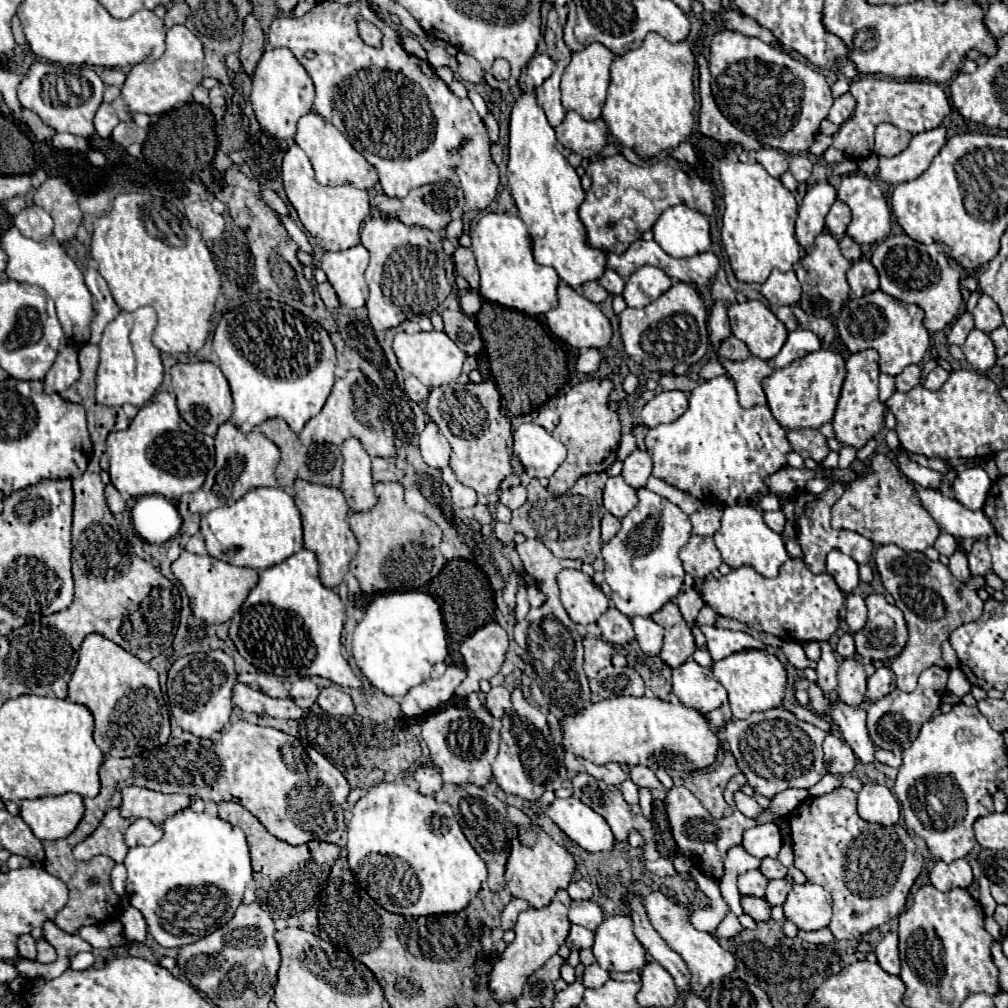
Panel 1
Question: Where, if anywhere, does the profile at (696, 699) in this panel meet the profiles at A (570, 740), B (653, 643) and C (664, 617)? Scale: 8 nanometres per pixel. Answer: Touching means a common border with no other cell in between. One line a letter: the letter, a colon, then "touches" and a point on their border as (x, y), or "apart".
A: touches (692, 706)
B: apart
C: touches (682, 663)

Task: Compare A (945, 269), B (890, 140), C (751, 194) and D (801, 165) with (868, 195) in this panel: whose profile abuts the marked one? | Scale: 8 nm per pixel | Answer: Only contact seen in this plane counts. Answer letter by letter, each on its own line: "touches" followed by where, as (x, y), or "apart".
A: touches (882, 239)
B: apart
C: apart
D: apart

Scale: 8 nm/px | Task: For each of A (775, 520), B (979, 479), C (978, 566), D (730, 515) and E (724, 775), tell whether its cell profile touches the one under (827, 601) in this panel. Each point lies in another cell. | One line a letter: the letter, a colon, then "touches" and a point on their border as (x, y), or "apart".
A: apart
B: apart
C: apart
D: touches (758, 571)
E: apart

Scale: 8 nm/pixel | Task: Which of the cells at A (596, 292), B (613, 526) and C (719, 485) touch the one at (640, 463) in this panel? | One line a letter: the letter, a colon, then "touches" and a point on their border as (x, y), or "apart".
A: apart
B: apart
C: touches (650, 458)

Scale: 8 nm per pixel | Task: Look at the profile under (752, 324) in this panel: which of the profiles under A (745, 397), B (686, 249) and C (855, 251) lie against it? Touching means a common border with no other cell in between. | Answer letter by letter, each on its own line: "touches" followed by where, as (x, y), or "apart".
A: touches (760, 358)
B: apart
C: apart

